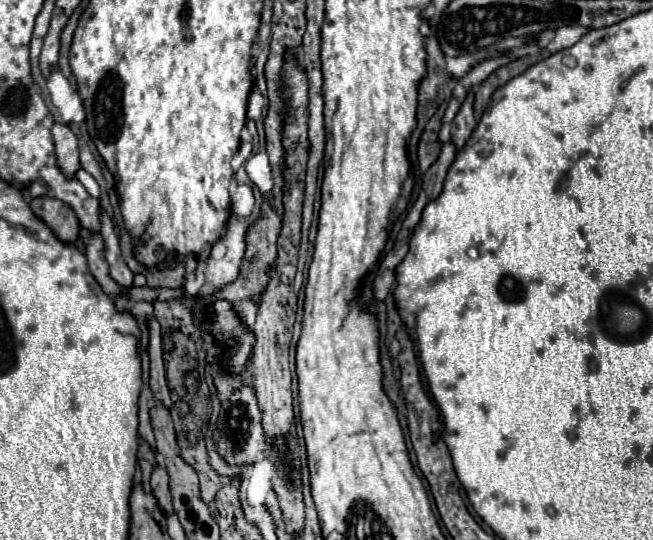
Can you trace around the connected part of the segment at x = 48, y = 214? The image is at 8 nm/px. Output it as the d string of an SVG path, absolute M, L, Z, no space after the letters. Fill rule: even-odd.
M40 196L30 202L34 214L42 218L50 230L62 240L62 242L76 242L80 234L80 222L70 206L66 206L62 200Z

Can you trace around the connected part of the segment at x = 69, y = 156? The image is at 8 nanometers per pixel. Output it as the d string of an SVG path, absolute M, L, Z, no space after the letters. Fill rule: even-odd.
M56 122L52 126L52 138L56 144L56 154L58 154L58 166L62 168L62 172L70 178L74 178L74 172L80 168L80 160L78 160L78 140L74 136L74 132L62 124Z

